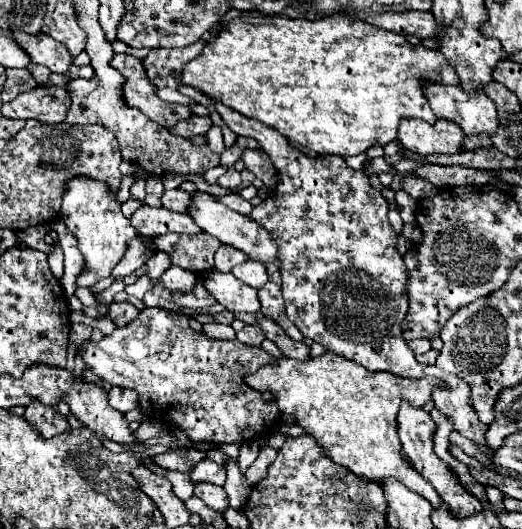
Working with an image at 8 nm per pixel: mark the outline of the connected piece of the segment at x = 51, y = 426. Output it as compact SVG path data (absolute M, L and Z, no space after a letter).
M31 400L31 404L25 406L23 418L33 424L33 428L41 434L41 438L53 438L69 430L67 420L59 414L57 408L47 408L45 404L39 404L37 400Z

